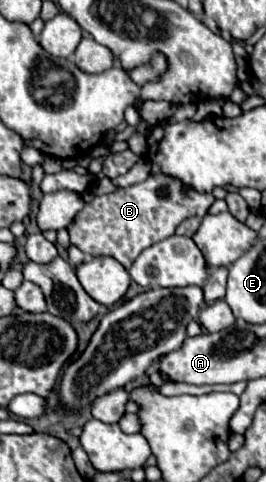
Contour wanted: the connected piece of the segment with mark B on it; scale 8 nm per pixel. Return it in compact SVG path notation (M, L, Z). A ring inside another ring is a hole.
M150 174L144 182L118 188L106 196L94 196L68 226L70 242L90 256L110 256L126 270L142 250L174 234L176 226L192 216L204 217L215 201L211 193L188 188L182 180L166 174Z

